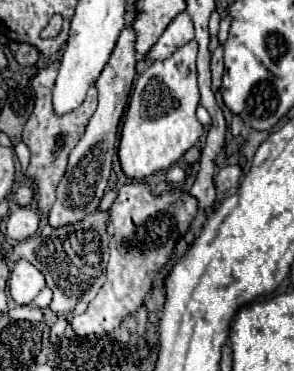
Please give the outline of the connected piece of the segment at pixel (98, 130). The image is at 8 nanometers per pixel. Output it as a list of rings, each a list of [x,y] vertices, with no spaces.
[[[129,19],[127,27],[121,31],[109,63],[105,65],[105,69],[101,71],[101,75],[95,81],[95,85],[99,89],[99,105],[97,105],[97,111],[93,113],[93,117],[85,129],[85,135],[79,139],[79,143],[71,151],[65,177],[61,179],[61,183],[57,187],[57,199],[55,199],[53,209],[49,213],[49,225],[53,229],[77,223],[77,221],[85,219],[89,213],[93,213],[103,197],[105,187],[107,187],[107,181],[111,175],[113,155],[117,153],[119,121],[121,121],[121,115],[127,107],[129,91],[131,91],[131,85],[135,79],[137,61],[135,61],[131,23],[133,23],[133,19]]]

